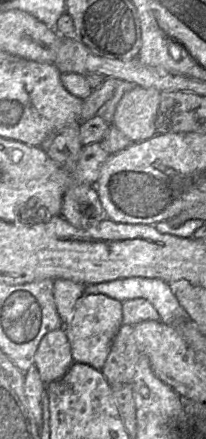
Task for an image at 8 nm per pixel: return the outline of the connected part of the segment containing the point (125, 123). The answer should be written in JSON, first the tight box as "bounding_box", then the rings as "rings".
{"bounding_box":[112,86,160,143],"rings":[[[135,86],[119,101],[112,124],[133,143],[150,139],[156,135],[160,93],[154,88]]]}

